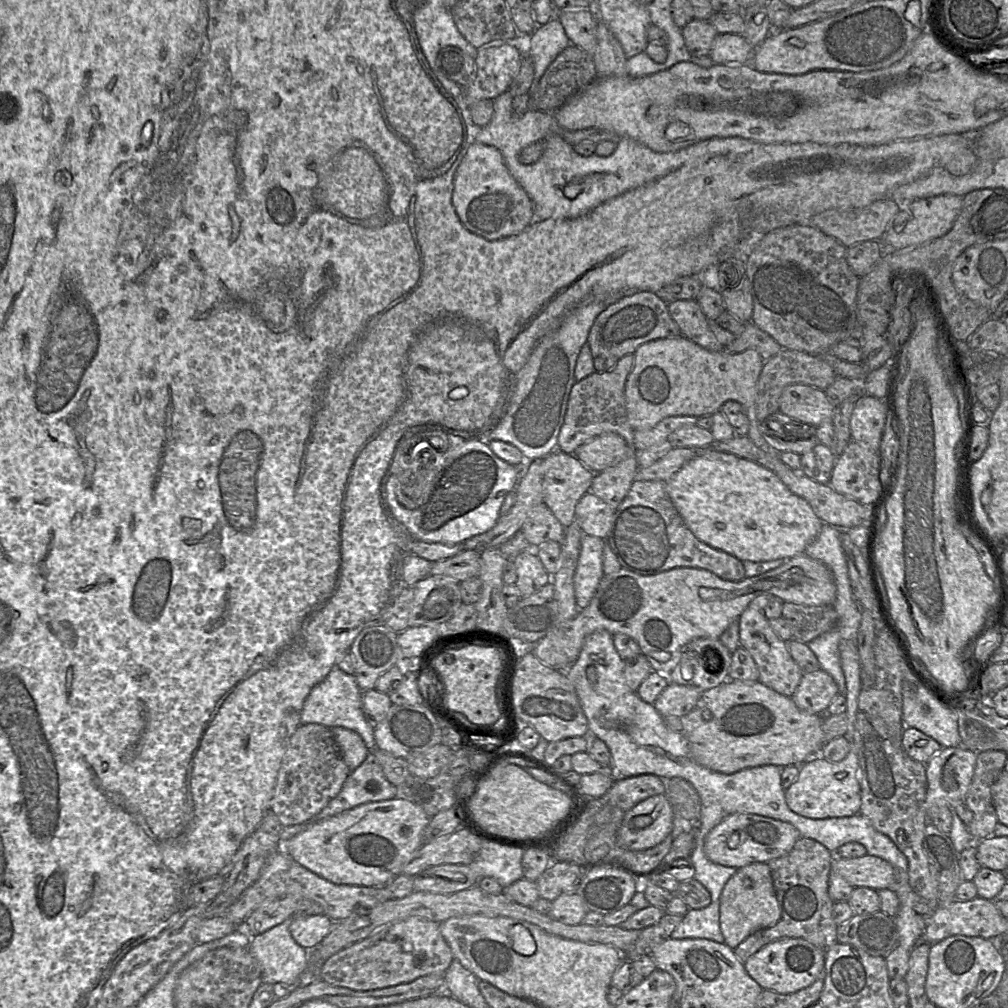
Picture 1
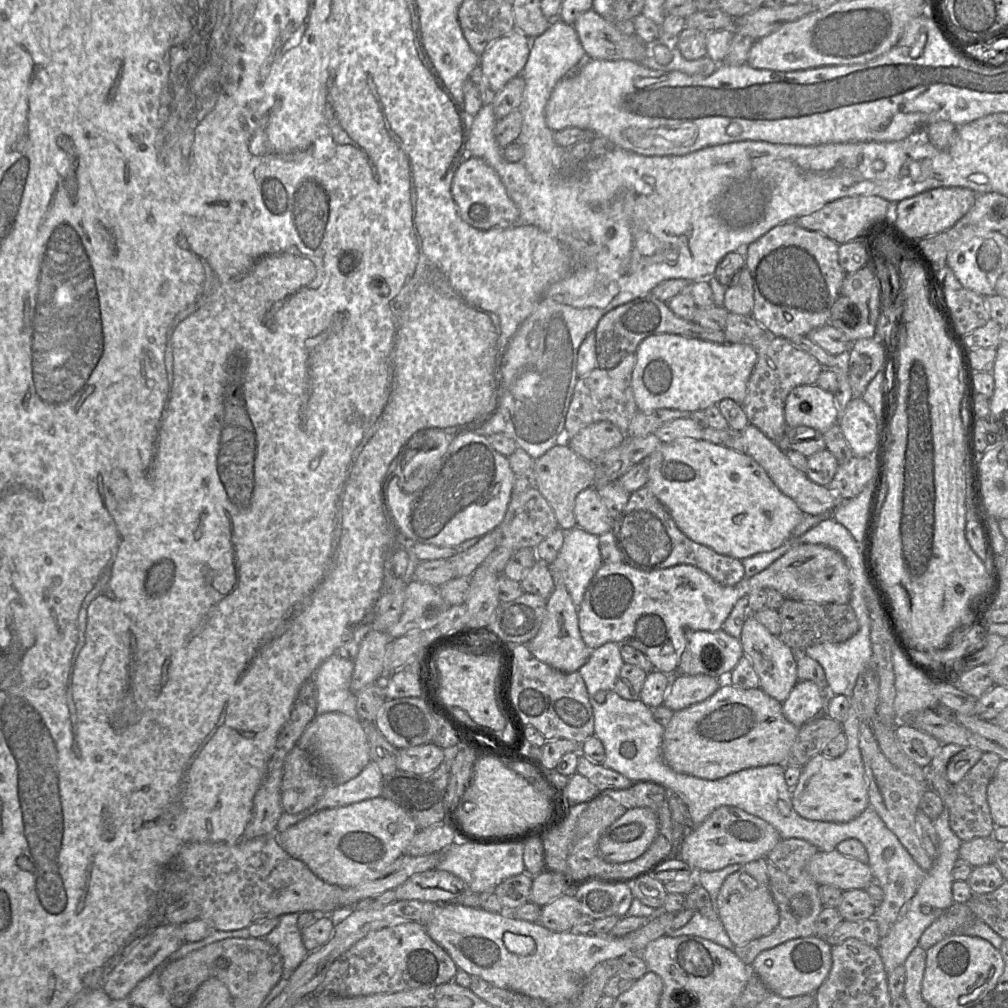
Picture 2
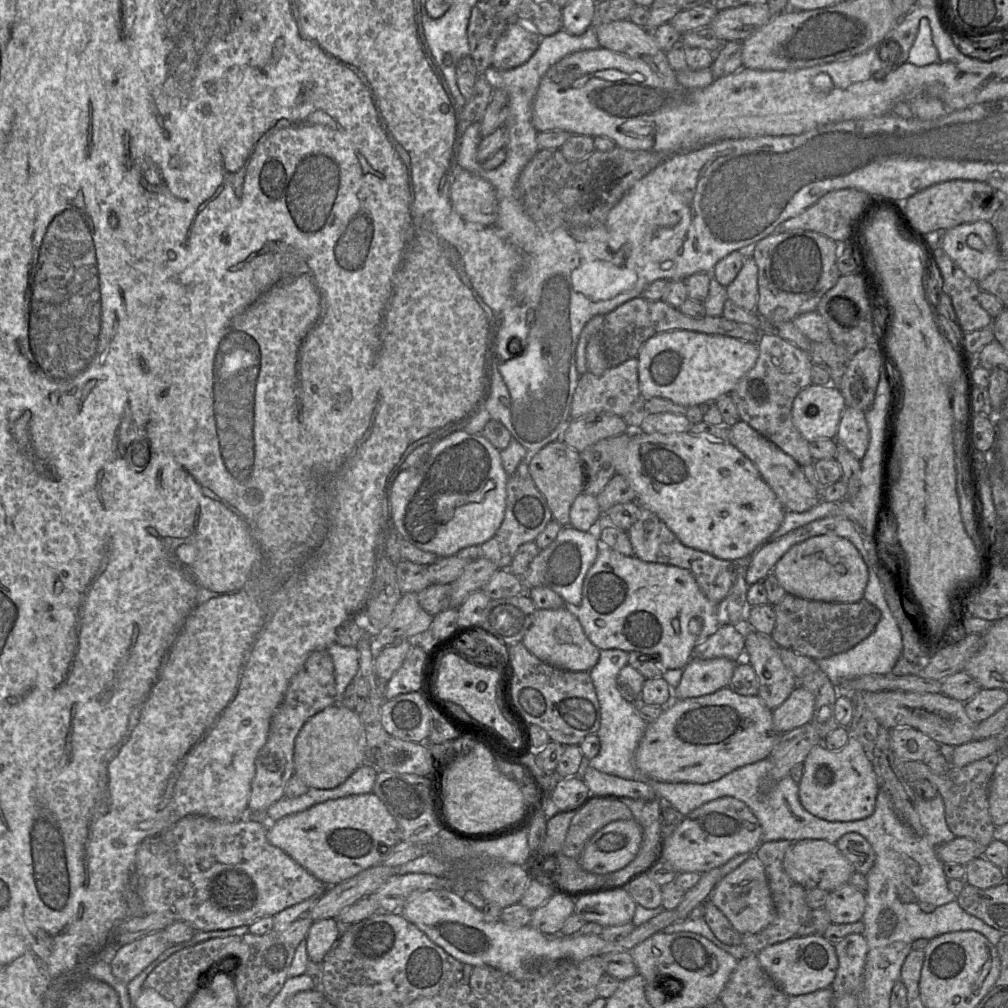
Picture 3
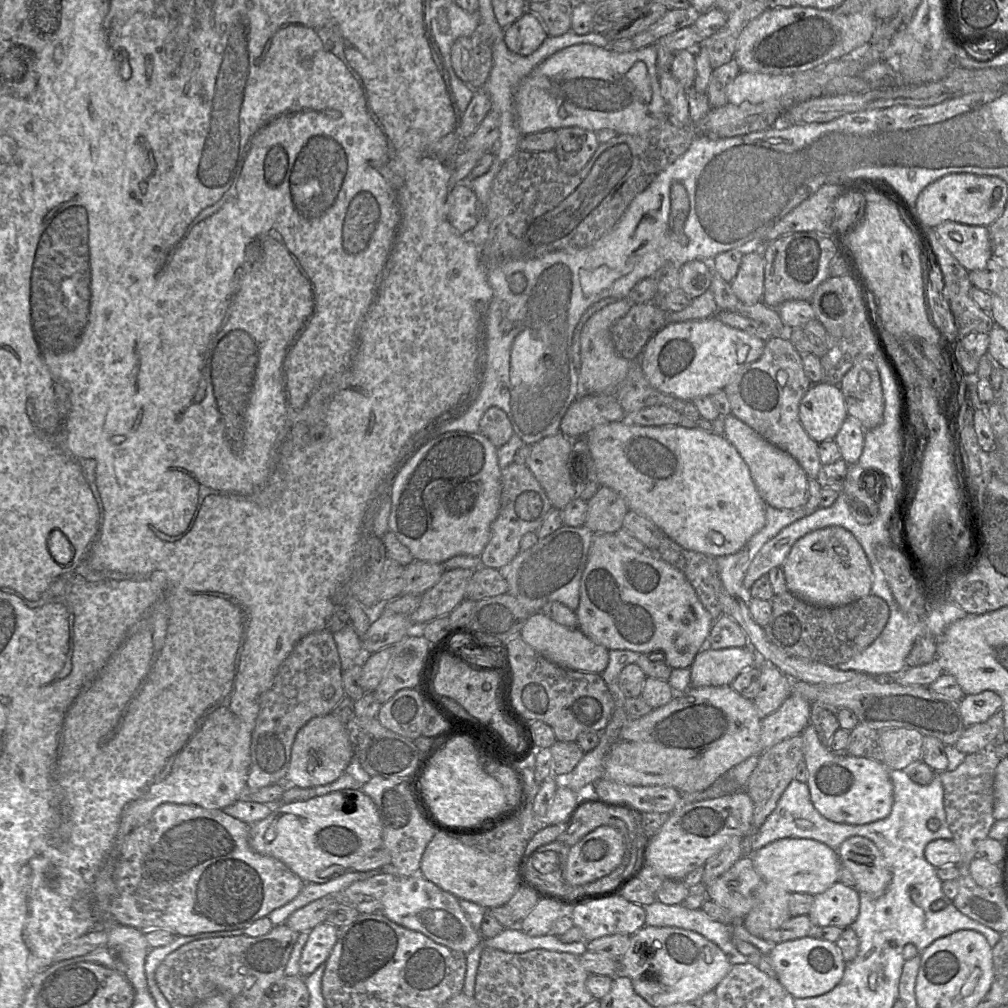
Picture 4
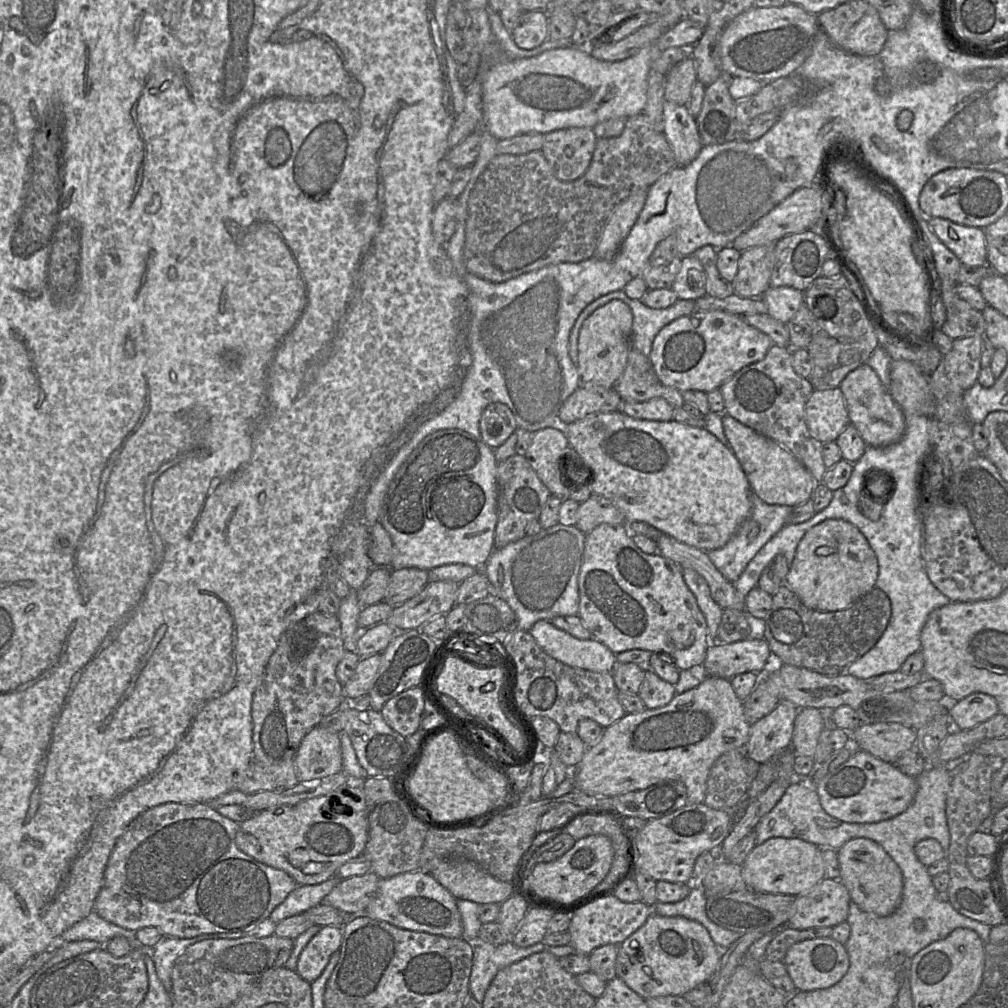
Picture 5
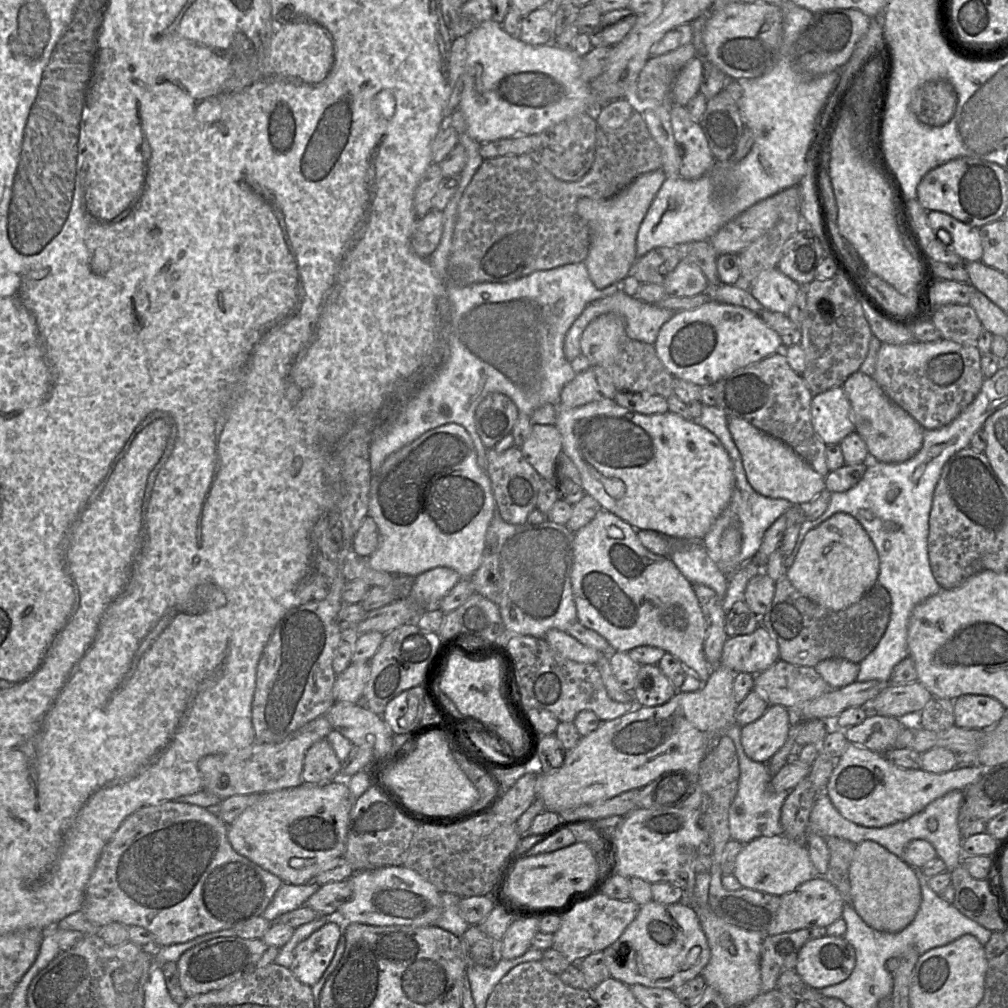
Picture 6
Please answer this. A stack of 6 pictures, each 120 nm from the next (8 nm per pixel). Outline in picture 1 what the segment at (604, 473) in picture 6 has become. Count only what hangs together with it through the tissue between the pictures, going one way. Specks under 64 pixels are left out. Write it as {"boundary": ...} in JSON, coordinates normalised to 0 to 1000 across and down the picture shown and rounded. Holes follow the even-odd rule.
{"boundary":[[[707,444],[695,448],[662,476],[661,487],[679,519],[690,534],[736,558],[784,555],[796,550],[810,535],[816,522],[816,518],[804,500],[786,489],[765,466],[742,455]]]}

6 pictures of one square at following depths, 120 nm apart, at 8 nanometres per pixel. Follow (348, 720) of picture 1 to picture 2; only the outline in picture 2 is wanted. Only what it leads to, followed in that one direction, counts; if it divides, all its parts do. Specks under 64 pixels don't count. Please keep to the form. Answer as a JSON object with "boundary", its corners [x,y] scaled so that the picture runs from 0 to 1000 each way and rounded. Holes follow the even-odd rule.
{"boundary":[[[334,649],[325,652],[312,668],[314,687],[313,709],[337,706],[358,714],[353,704],[353,688],[347,684],[351,657]]]}

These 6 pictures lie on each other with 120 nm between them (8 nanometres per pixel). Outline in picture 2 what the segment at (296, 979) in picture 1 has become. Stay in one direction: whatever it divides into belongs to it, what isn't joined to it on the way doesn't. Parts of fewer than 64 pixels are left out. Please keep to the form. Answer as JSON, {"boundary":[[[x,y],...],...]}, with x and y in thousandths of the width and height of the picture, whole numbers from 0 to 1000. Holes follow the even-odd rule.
{"boundary":[[[285,906],[277,910],[276,918],[263,929],[263,933],[273,938],[281,953],[282,968],[289,966],[306,947],[306,942],[303,940],[298,922],[296,921],[297,906]]]}

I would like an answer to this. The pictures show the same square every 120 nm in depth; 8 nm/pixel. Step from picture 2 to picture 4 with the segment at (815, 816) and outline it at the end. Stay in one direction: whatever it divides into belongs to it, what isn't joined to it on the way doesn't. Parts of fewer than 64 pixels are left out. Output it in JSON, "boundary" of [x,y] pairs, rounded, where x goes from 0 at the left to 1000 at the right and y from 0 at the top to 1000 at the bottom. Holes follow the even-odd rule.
{"boundary":[[[803,718],[795,727],[797,733],[797,754],[800,757],[805,795],[810,804],[828,816],[855,818],[882,810],[886,799],[886,779],[882,763],[873,755],[827,747],[818,741],[811,726]]]}

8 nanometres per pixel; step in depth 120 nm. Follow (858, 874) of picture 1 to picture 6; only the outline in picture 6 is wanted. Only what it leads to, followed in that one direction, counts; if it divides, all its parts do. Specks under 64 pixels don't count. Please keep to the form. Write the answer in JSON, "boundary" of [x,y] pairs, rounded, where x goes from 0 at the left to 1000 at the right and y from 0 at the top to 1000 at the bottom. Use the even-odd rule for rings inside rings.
{"boundary":[[[778,828],[753,830],[738,837],[730,850],[727,869],[738,881],[777,889],[811,869],[801,840],[794,839]]]}

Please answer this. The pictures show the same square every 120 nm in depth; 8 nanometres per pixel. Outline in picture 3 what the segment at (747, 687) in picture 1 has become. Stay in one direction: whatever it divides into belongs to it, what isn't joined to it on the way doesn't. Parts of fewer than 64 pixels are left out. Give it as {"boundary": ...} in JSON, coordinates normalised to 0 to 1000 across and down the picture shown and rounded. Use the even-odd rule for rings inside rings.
{"boundary":[[[724,682],[679,694],[668,693],[648,716],[643,717],[630,746],[633,764],[647,774],[662,777],[700,778],[724,766],[761,753],[776,728],[767,723],[766,705],[750,690],[737,690]]]}

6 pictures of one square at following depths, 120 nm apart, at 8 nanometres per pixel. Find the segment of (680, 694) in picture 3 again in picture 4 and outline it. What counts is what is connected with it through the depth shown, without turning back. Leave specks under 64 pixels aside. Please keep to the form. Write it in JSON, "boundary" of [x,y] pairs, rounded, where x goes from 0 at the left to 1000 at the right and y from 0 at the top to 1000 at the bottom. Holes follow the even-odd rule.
{"boundary":[[[698,642],[685,661],[686,682],[725,680],[737,666],[751,661],[754,654],[744,642],[708,645]]]}

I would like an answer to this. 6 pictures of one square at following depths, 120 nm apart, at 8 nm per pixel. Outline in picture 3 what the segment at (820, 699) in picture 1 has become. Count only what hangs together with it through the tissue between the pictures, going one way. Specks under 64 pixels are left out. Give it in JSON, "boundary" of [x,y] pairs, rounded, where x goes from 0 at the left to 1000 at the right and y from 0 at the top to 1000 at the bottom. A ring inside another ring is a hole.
{"boundary":[[[791,680],[783,691],[766,705],[768,725],[778,728],[804,717],[808,701],[807,688],[800,683]]]}

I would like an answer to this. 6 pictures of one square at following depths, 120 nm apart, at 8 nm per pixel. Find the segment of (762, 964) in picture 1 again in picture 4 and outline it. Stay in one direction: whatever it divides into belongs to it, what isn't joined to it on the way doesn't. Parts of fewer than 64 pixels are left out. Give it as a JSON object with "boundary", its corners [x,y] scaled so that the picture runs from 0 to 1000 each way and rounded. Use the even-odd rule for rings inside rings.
{"boundary":[[[803,929],[768,938],[762,950],[769,969],[788,991],[811,989],[824,983],[833,974],[839,958],[828,936]]]}

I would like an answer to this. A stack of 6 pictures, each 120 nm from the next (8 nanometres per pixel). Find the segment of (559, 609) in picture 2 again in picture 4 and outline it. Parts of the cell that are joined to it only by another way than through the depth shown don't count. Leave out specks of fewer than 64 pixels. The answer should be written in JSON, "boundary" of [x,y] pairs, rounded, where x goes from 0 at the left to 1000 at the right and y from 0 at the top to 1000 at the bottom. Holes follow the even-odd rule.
{"boundary":[[[538,607],[528,608],[516,630],[531,646],[548,658],[565,665],[596,669],[604,656],[604,645],[589,638],[573,622],[559,621]]]}

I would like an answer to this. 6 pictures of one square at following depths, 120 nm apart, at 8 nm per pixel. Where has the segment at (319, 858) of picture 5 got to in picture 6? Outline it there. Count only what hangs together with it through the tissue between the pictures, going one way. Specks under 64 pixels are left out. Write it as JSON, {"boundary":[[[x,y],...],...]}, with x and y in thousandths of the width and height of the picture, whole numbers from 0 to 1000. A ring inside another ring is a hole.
{"boundary":[[[330,773],[326,776],[306,778],[300,777],[295,781],[288,781],[283,783],[278,783],[265,787],[250,787],[258,788],[256,793],[245,803],[239,807],[232,815],[230,815],[226,820],[226,832],[230,841],[238,848],[257,858],[259,861],[265,863],[266,865],[277,870],[281,876],[290,877],[290,878],[299,878],[309,875],[314,867],[318,864],[321,857],[324,855],[338,850],[341,847],[344,834],[344,824],[345,824],[345,815],[346,809],[352,797],[344,776],[338,773]]]}

